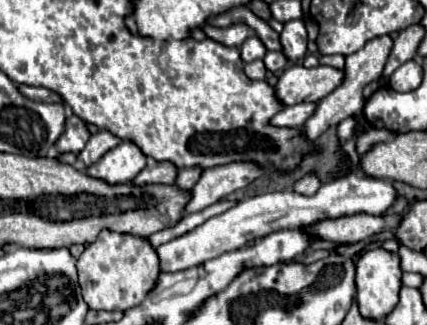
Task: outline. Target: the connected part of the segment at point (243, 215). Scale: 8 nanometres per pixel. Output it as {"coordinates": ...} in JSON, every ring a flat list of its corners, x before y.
{"coordinates":[[350,174,346,178,338,178,334,182,322,184,314,196,302,196,292,190,252,196,238,202,234,208,226,210,224,214,206,220,202,226,194,228,186,236,158,246,156,250,160,256,160,266,162,266,162,272,178,272,192,266,200,266,206,260,212,260,230,250,238,250,248,242,264,238,278,230,306,228,326,218,342,218,342,216,354,216,354,214,378,216,378,214,384,214,396,202,396,198,398,198,398,190,392,186,392,182,366,178,360,174]]}

